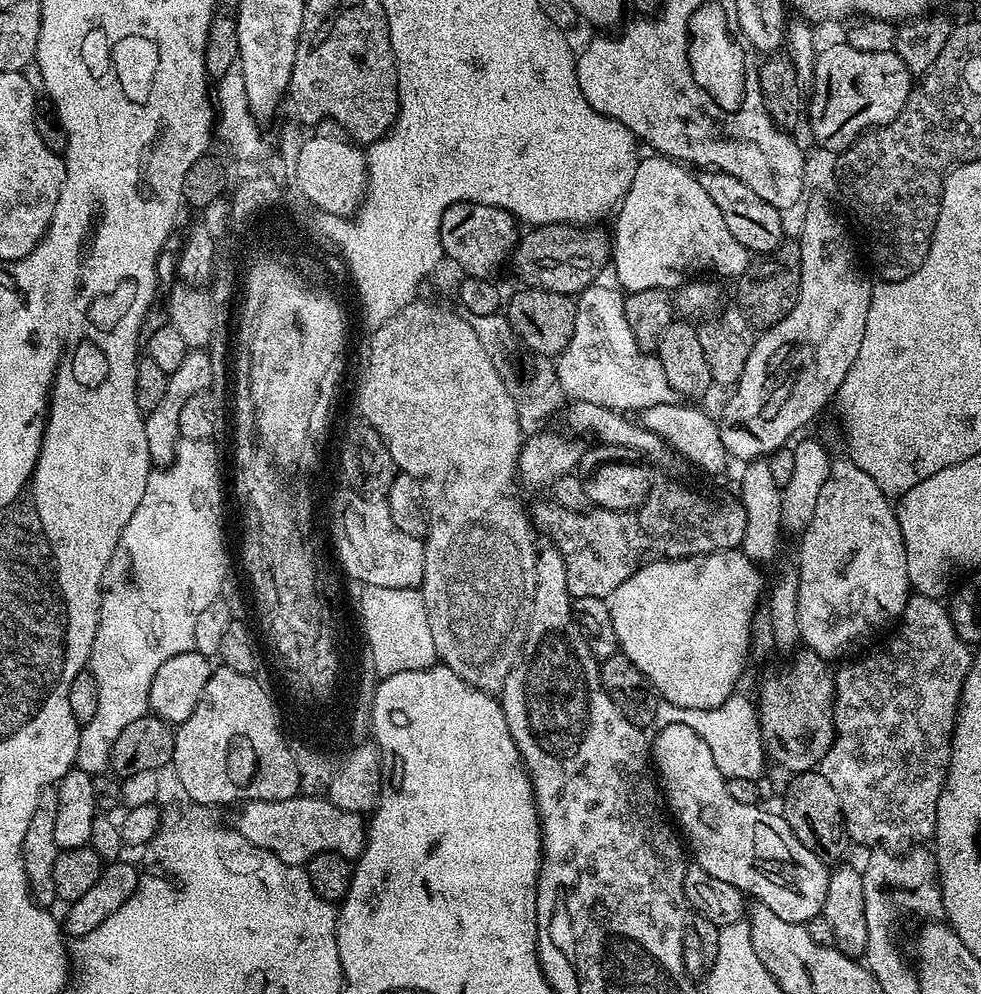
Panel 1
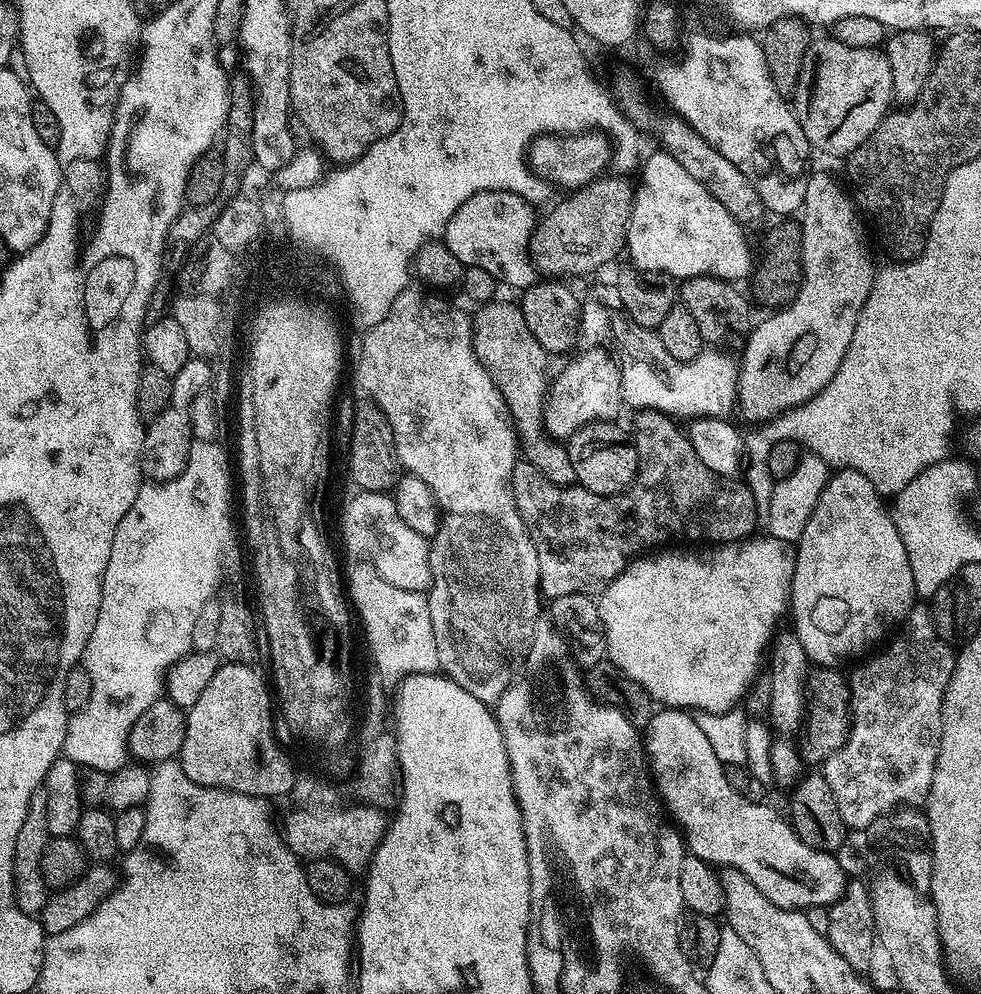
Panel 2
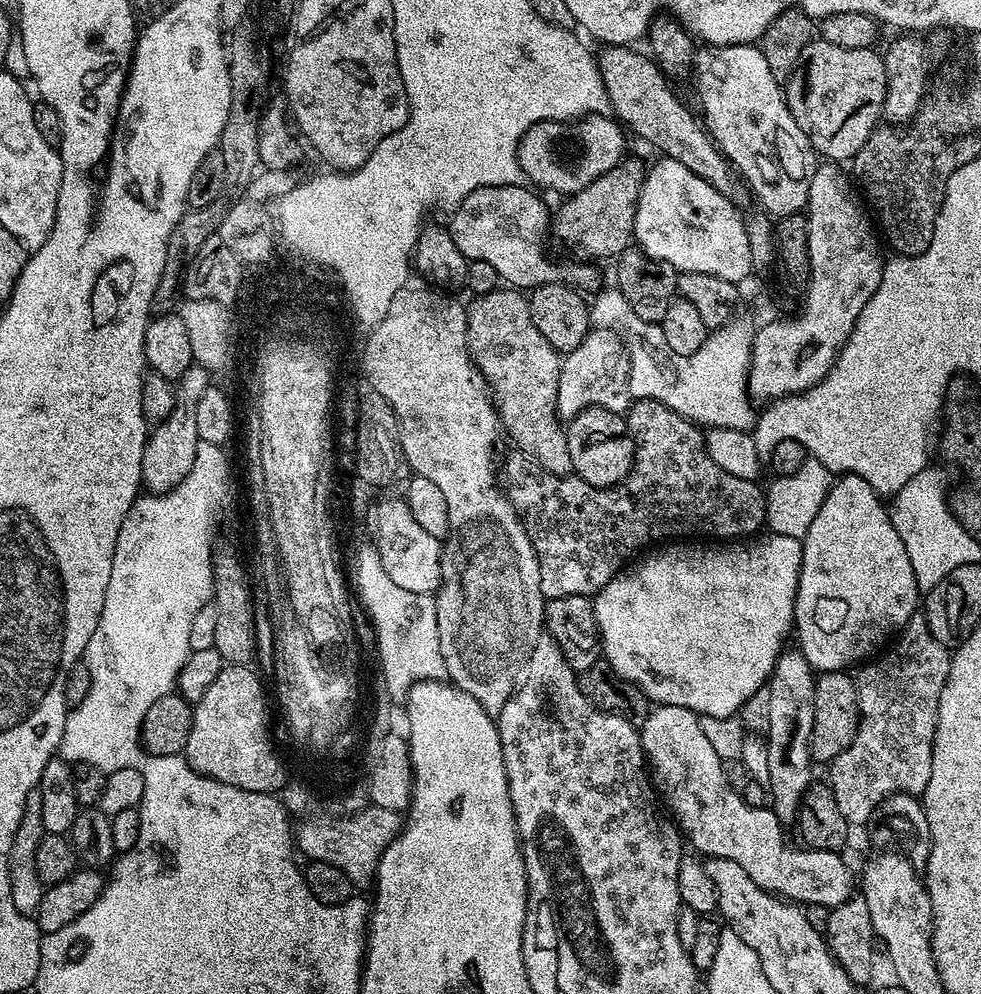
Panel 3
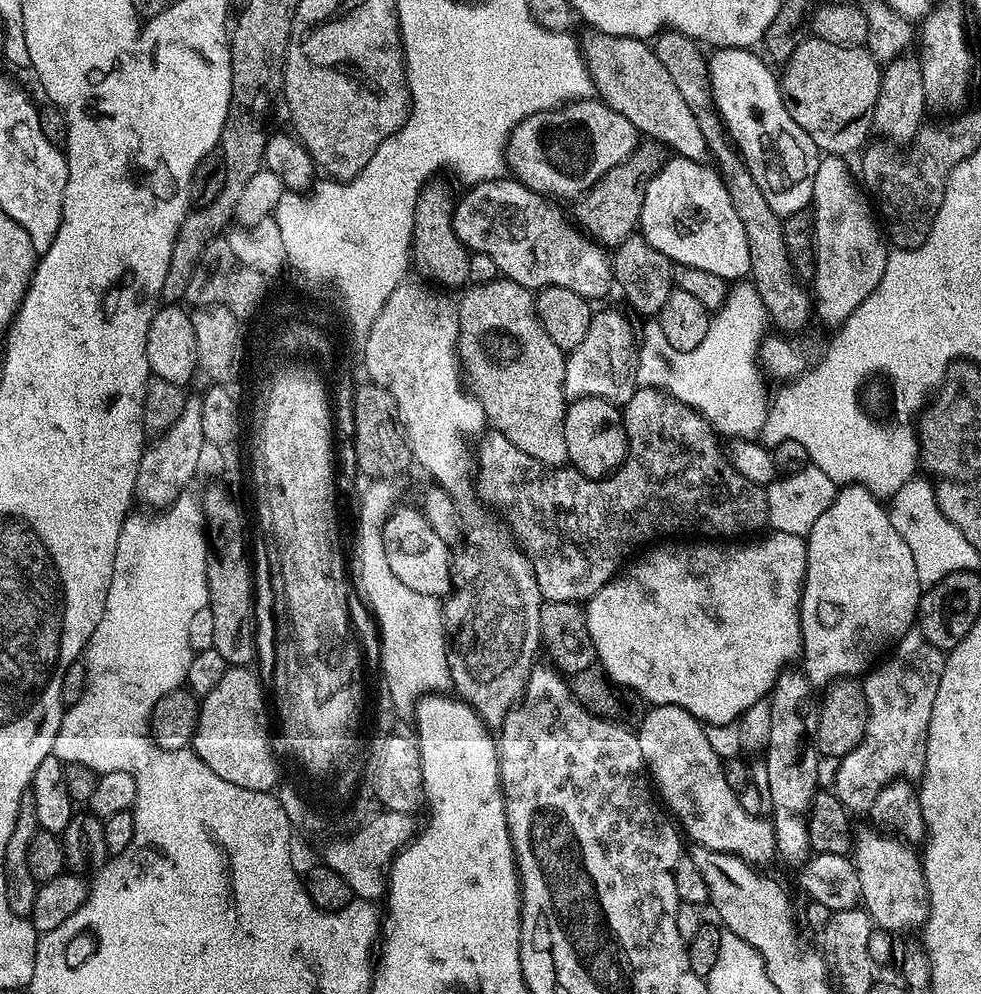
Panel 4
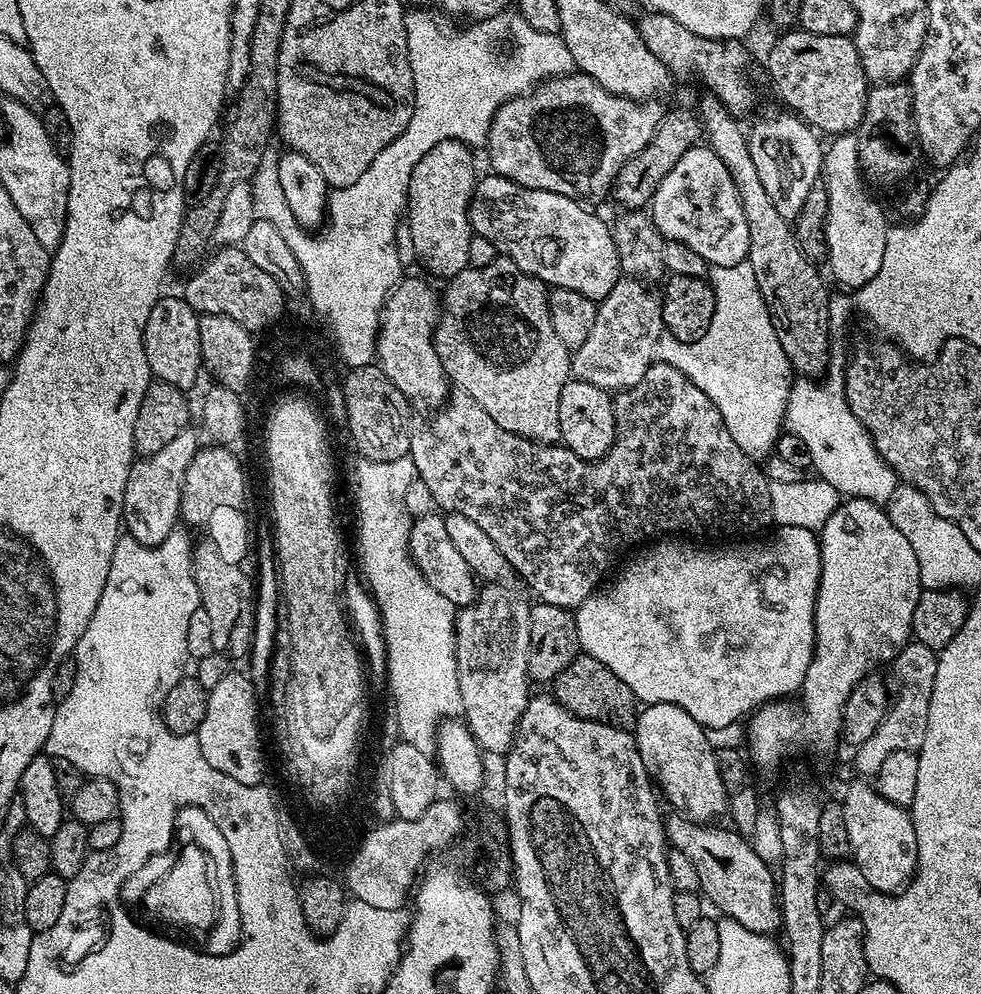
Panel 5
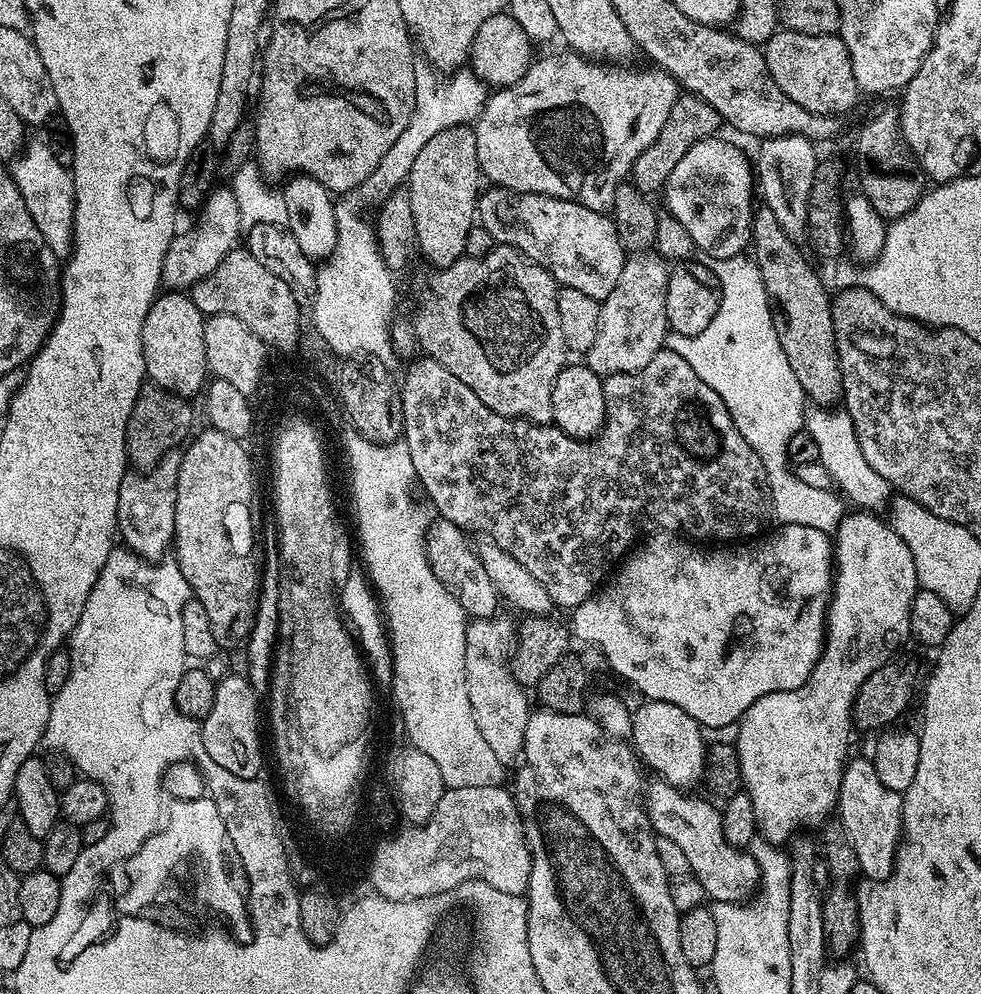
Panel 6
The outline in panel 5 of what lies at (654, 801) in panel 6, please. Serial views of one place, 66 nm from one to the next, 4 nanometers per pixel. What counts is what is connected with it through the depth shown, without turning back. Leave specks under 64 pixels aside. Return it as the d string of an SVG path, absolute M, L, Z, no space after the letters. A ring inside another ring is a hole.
M679 814L669 815L666 820L668 843L673 849L686 854L694 862L700 879L699 891L708 895L716 908L724 911L729 920L737 920L746 930L775 933L779 929L778 880L773 869L758 854L754 854L751 843L735 830L712 828L711 823L693 824Z

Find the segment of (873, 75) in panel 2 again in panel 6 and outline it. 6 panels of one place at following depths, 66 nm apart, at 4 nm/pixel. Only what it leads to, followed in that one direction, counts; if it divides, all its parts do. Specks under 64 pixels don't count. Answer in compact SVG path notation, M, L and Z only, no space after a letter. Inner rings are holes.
M780 30L763 45L762 51L774 82L778 82L786 98L794 98L798 106L837 118L855 106L858 89L854 70L839 35L815 36Z

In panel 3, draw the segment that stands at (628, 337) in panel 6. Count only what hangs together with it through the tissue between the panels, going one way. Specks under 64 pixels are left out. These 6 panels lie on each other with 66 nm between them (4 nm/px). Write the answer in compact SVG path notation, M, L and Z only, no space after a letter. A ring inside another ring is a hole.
M593 327L587 338L574 351L567 353L561 361L556 395L557 415L563 421L570 422L581 412L596 407L610 410L620 416L631 407L631 404L629 365L626 363L623 339L610 328Z

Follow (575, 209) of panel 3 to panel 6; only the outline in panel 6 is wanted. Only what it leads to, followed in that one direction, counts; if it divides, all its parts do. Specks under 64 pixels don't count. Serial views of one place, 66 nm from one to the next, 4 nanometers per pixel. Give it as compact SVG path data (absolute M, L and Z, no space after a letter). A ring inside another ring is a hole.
M681 94L674 102L674 106L670 110L670 118L666 118L666 126L662 126L658 138L654 138L654 142L650 142L647 150L632 164L630 183L639 192L659 193L663 189L664 183L670 178L674 166L678 166L678 162L682 162L686 150L690 150L690 146L694 146L700 140L715 137L719 133L716 132L719 128L722 128L722 121L718 110L714 110L714 106L710 106L697 96Z

